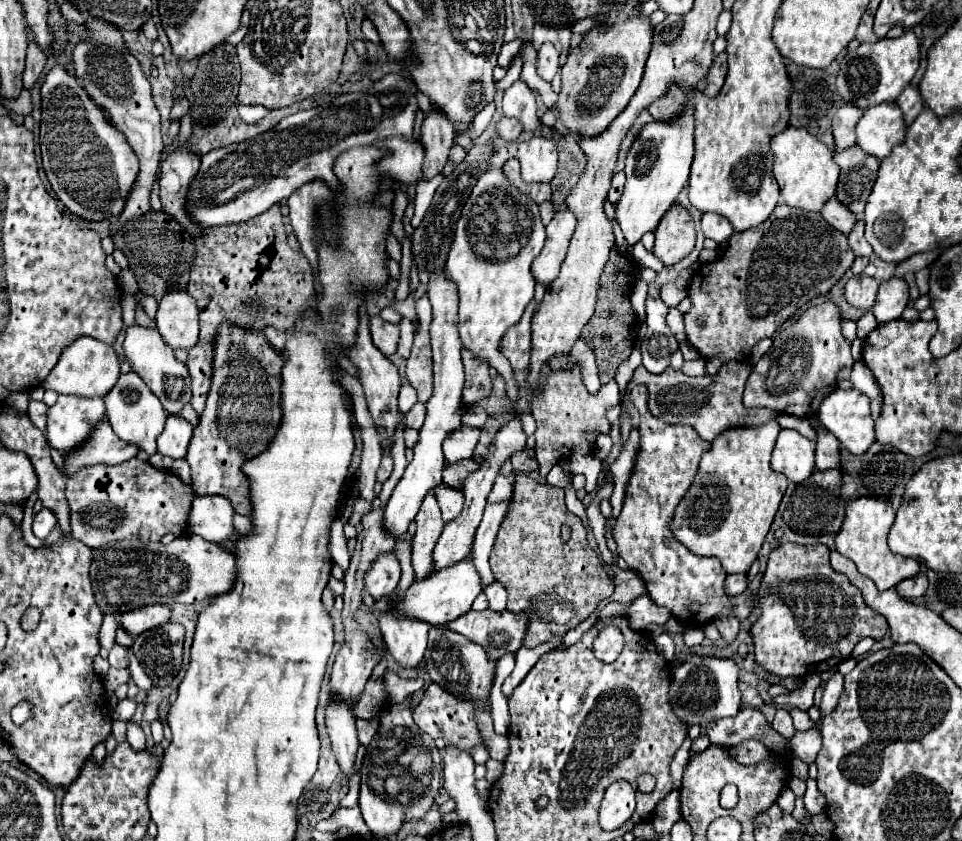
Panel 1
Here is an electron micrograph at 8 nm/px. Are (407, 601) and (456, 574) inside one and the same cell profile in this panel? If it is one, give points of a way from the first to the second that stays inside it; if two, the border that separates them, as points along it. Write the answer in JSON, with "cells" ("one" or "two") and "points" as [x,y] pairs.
{"cells":"one","points":[[442,597]]}

